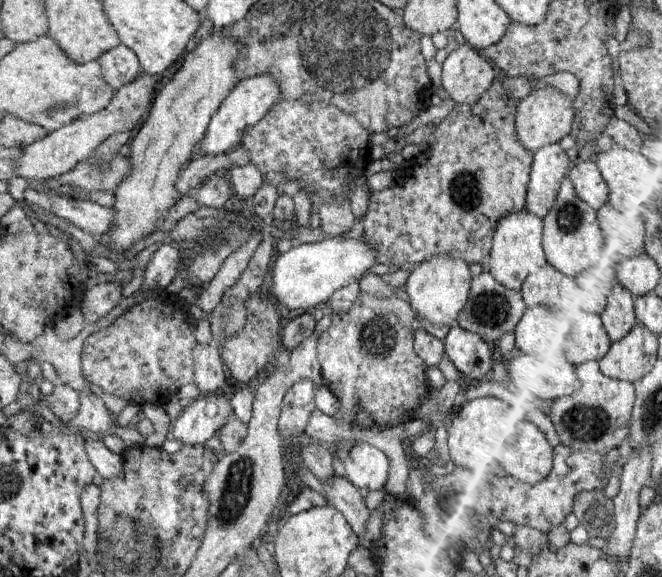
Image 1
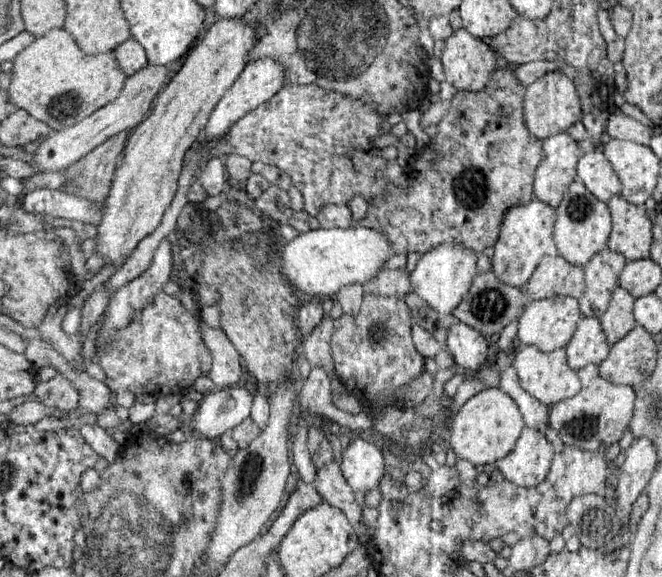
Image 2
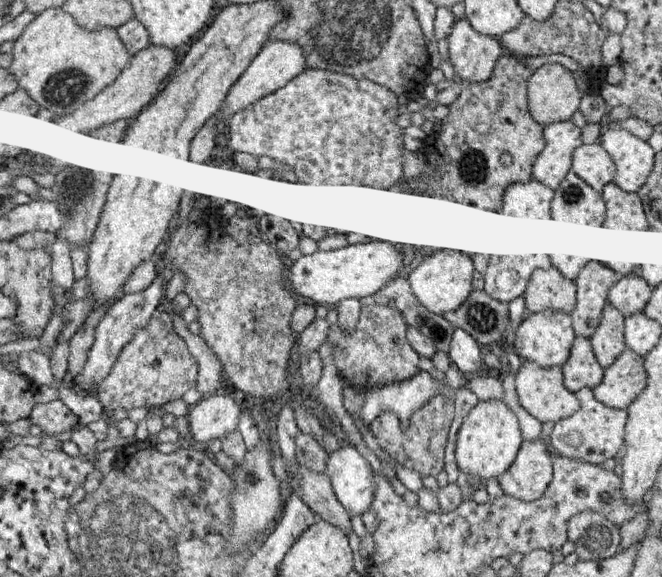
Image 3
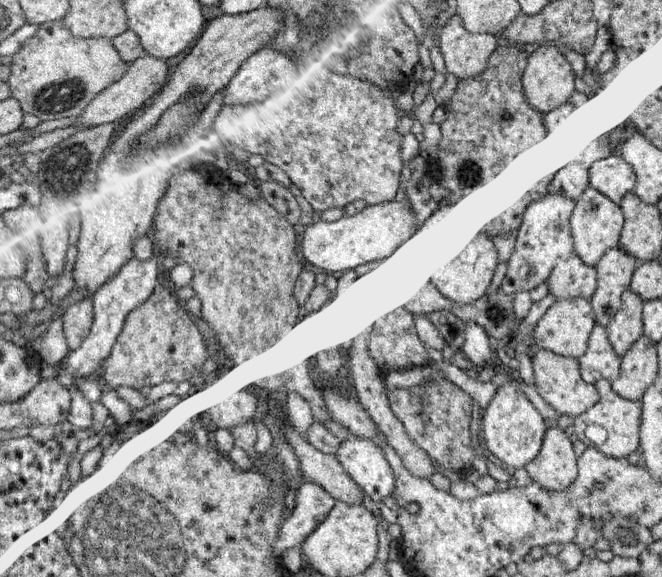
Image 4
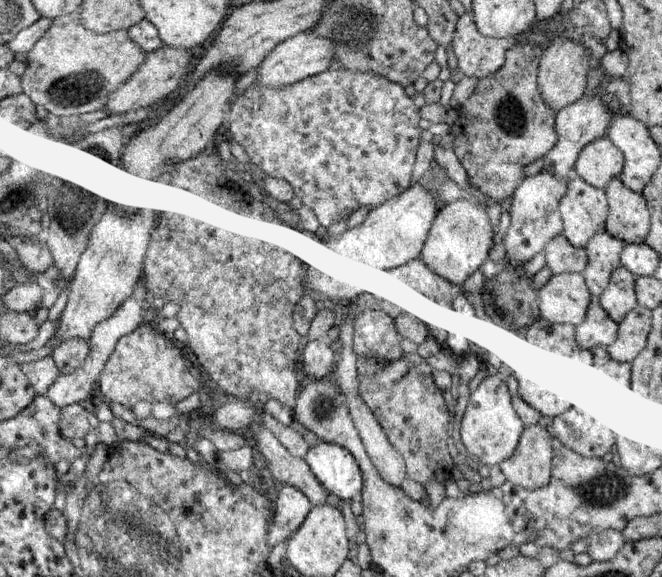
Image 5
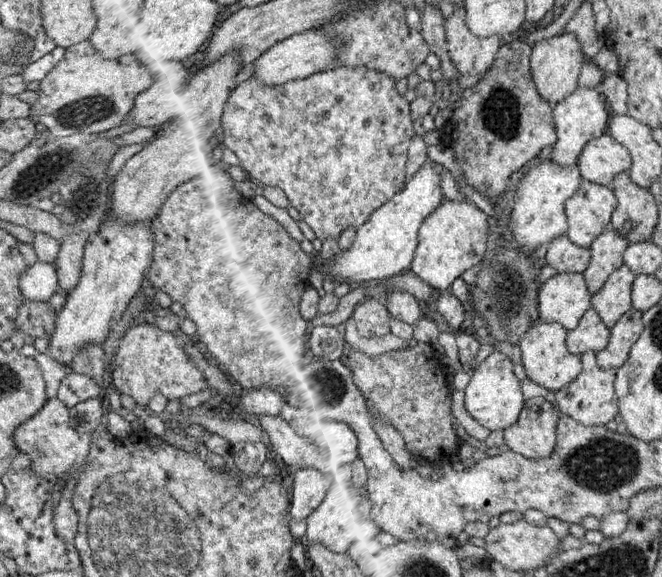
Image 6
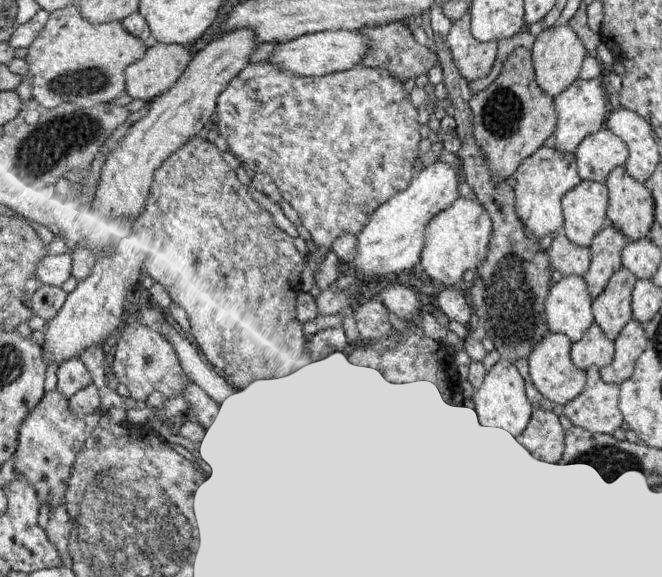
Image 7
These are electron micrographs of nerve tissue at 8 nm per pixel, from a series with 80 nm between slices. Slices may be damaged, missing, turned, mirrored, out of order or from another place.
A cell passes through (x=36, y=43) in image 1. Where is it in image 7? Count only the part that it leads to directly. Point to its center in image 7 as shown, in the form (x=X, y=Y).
(x=80, y=64)

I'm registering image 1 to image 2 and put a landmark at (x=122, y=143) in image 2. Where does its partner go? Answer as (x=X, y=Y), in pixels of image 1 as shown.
(x=119, y=148)

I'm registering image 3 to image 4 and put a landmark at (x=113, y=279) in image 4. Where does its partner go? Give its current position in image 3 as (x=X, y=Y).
(x=113, y=313)

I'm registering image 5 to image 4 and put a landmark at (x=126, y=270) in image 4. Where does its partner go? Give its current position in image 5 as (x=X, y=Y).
(x=122, y=304)

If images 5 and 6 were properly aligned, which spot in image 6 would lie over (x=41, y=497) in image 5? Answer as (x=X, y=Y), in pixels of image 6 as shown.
(x=53, y=494)

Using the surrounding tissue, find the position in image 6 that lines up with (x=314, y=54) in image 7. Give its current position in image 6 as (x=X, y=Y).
(x=308, y=54)

